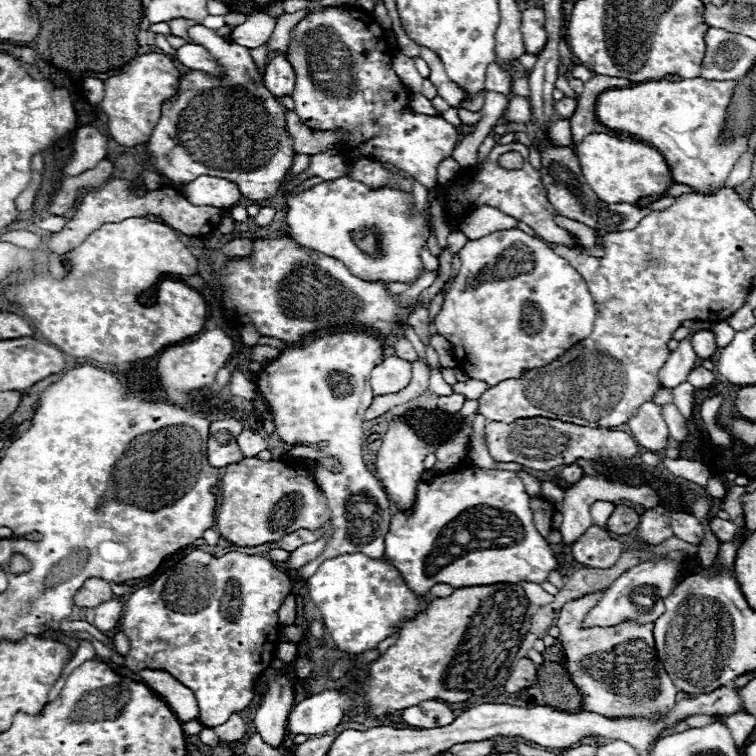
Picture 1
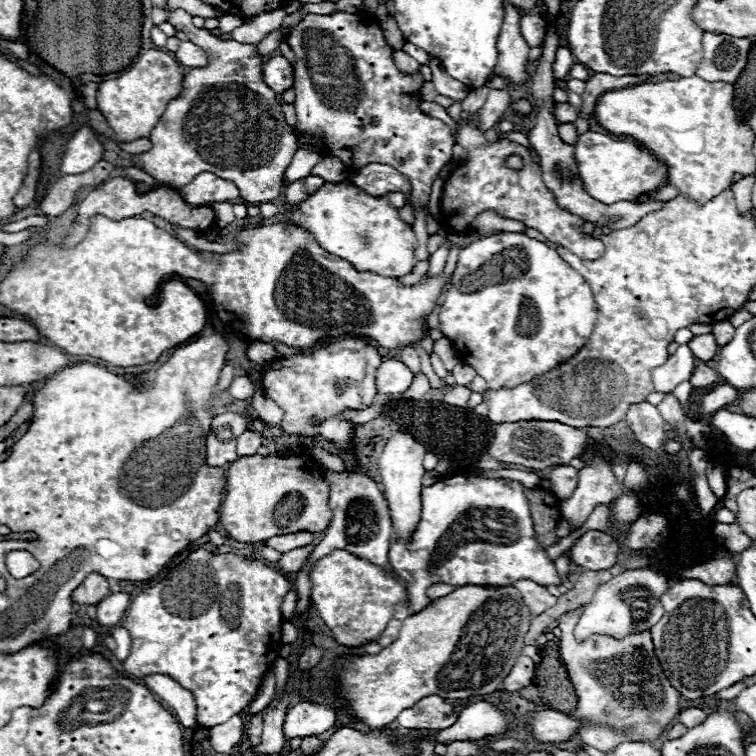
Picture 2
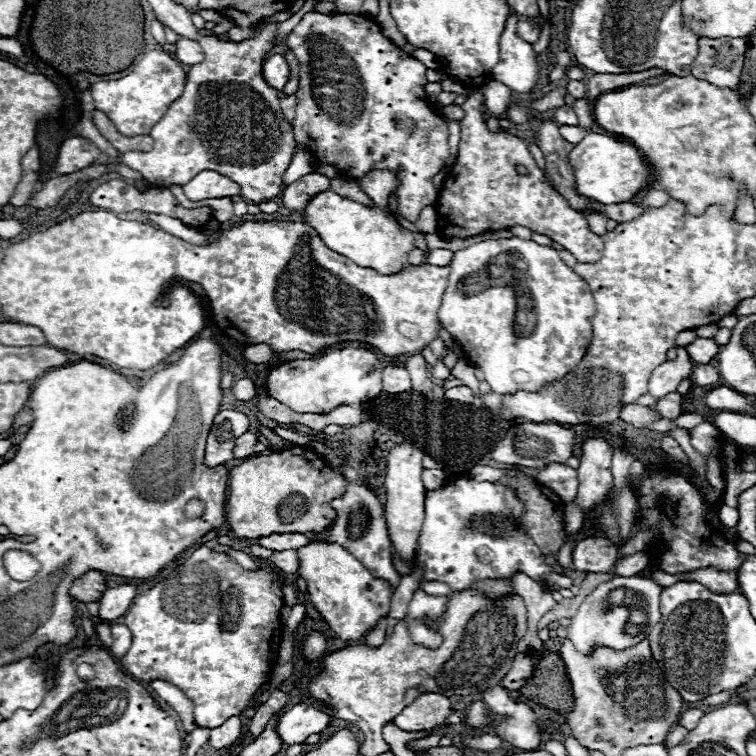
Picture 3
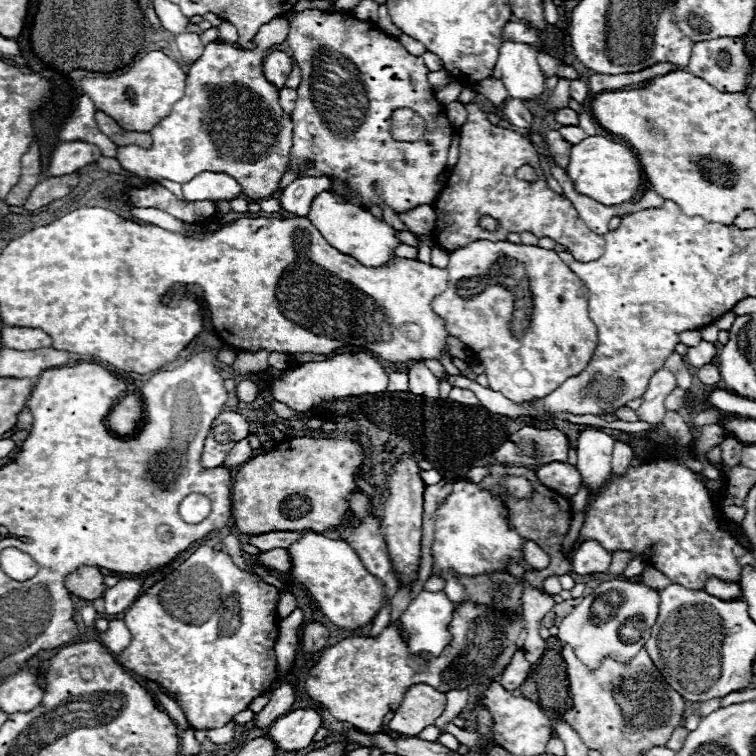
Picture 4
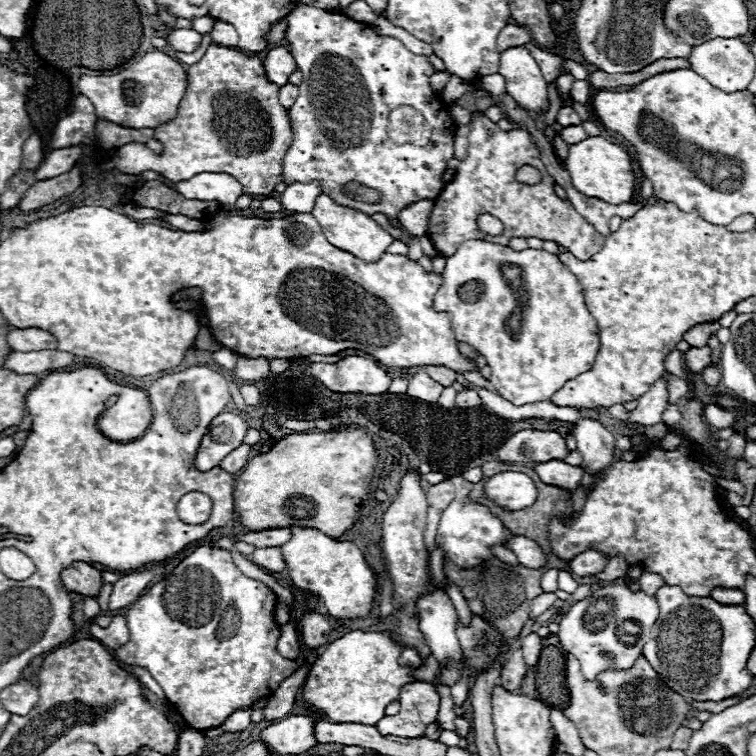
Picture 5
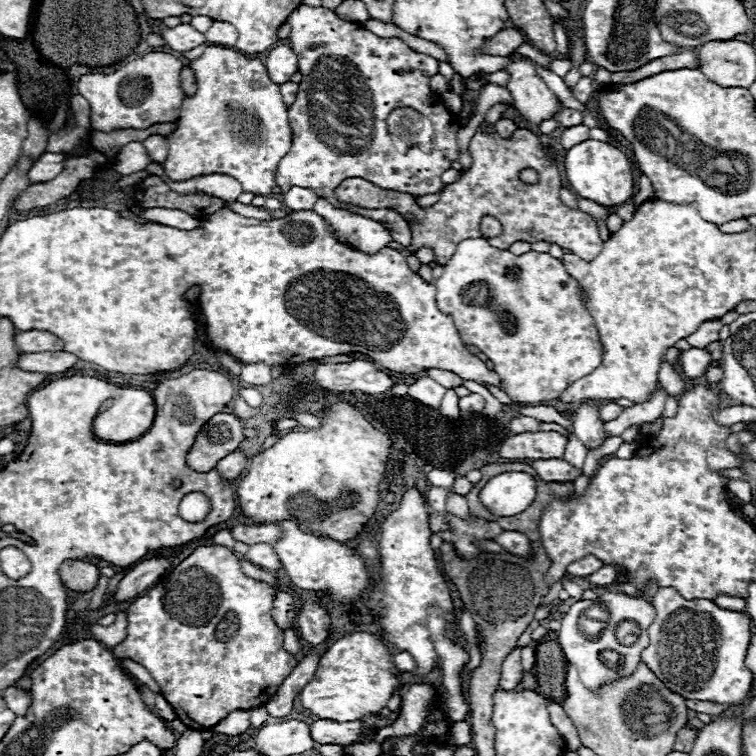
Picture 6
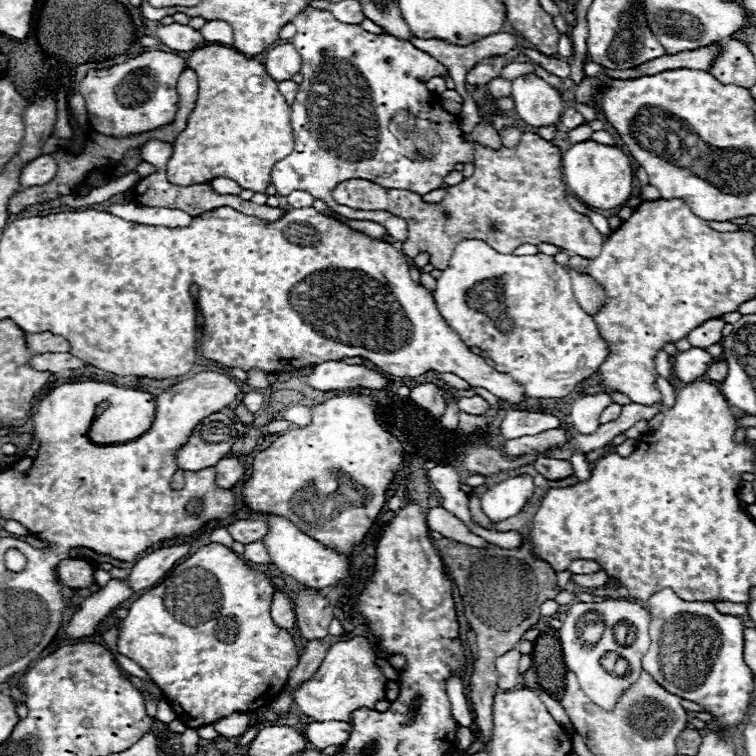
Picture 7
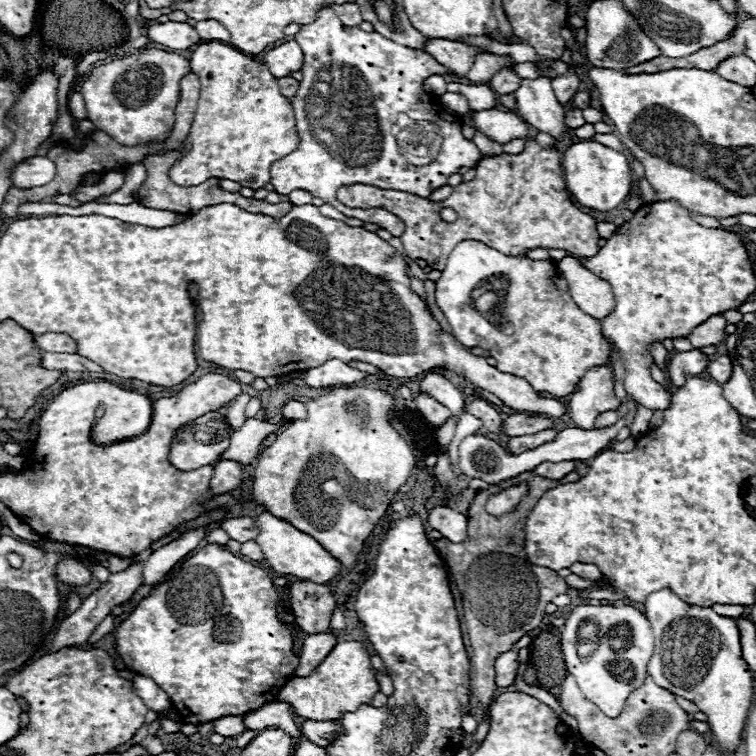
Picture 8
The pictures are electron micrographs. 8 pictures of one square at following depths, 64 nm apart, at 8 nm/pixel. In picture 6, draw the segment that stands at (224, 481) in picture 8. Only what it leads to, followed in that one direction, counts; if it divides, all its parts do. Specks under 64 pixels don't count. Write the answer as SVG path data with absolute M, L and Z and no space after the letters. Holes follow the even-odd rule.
M238 448L238 450L234 450L232 454L228 454L226 458L220 460L220 462L216 464L216 470L218 470L224 478L234 480L236 476L240 476L240 472L246 468L246 464L248 464L248 458L246 458L244 452Z

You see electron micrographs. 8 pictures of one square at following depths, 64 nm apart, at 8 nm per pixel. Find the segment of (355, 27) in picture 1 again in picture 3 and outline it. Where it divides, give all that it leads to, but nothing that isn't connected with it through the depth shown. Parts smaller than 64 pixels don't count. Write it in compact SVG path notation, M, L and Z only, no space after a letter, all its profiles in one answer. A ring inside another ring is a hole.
M308 12L300 24L288 34L286 46L296 54L300 62L298 92L296 92L296 118L292 122L294 138L300 148L312 152L318 162L336 164L340 172L350 178L360 178L372 168L388 168L400 178L400 188L396 190L400 198L400 216L416 222L422 208L436 202L436 188L432 178L446 166L450 156L448 148L448 126L434 114L432 102L426 98L424 86L426 66L416 58L400 58L400 48L396 48L382 32L380 26L360 14L320 14ZM410 118L416 128L408 132L398 126L398 120Z

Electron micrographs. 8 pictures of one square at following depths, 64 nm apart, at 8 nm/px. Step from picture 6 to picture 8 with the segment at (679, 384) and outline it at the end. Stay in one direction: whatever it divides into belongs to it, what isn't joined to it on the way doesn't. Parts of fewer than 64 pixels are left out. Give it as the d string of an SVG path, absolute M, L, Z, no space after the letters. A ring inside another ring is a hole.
M652 344L652 356L654 356L654 362L656 362L656 366L660 368L660 370L666 370L666 362L668 362L668 358L670 358L670 352L662 346L662 344Z

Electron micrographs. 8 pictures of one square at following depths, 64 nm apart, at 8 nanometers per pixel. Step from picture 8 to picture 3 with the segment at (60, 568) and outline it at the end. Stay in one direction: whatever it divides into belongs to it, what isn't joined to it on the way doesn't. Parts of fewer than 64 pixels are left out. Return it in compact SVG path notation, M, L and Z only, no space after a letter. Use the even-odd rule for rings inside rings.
M88 570L80 580L74 582L74 586L70 588L70 596L78 602L98 602L106 590L106 576L98 570Z

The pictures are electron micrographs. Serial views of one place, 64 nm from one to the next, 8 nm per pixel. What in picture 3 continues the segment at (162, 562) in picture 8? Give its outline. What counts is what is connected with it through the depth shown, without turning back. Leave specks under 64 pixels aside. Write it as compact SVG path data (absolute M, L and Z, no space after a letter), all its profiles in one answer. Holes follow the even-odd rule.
M130 584L108 588L100 598L98 618L104 622L116 622L130 608L134 596L136 596L136 586L130 586Z

